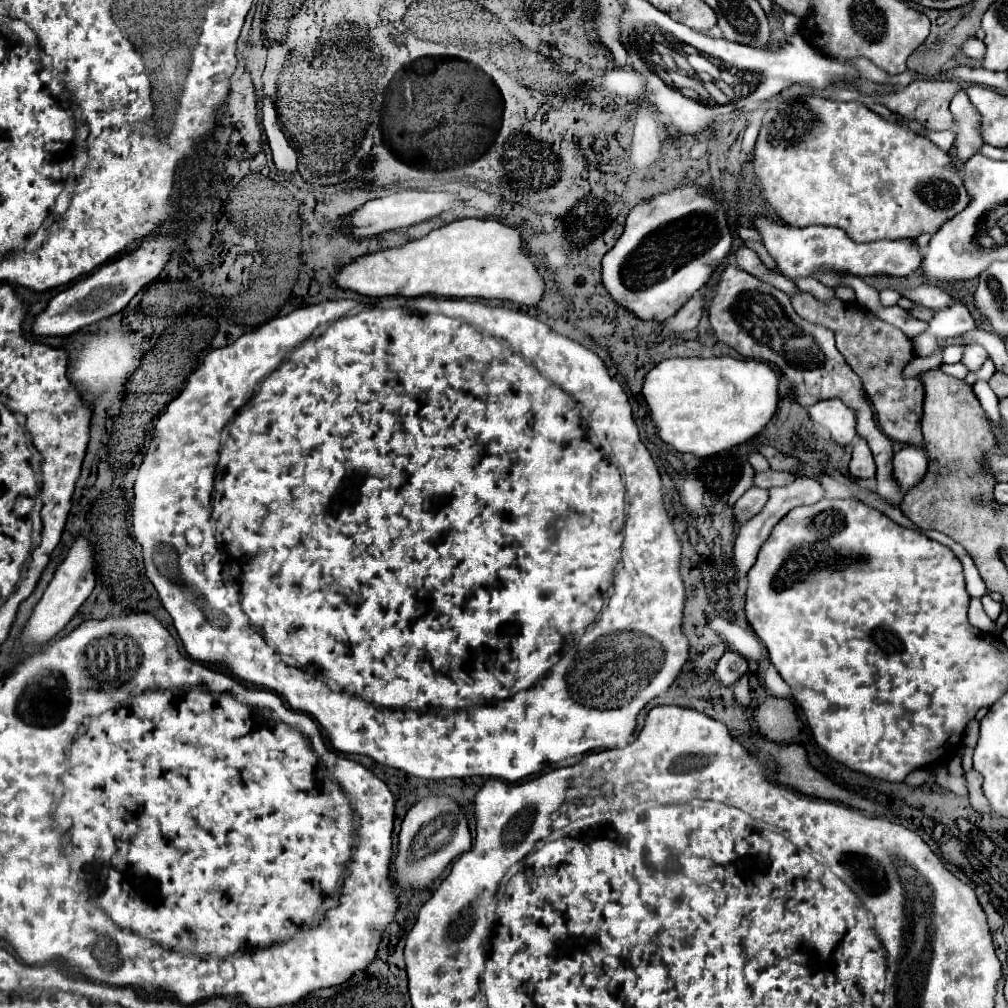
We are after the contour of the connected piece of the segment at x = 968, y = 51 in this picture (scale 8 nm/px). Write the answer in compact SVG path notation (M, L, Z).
M976 36L968 38L968 40L962 44L962 52L964 52L966 56L970 56L970 58L976 58L976 60L982 60L984 50L986 50L984 42L982 42L980 38L976 38Z

